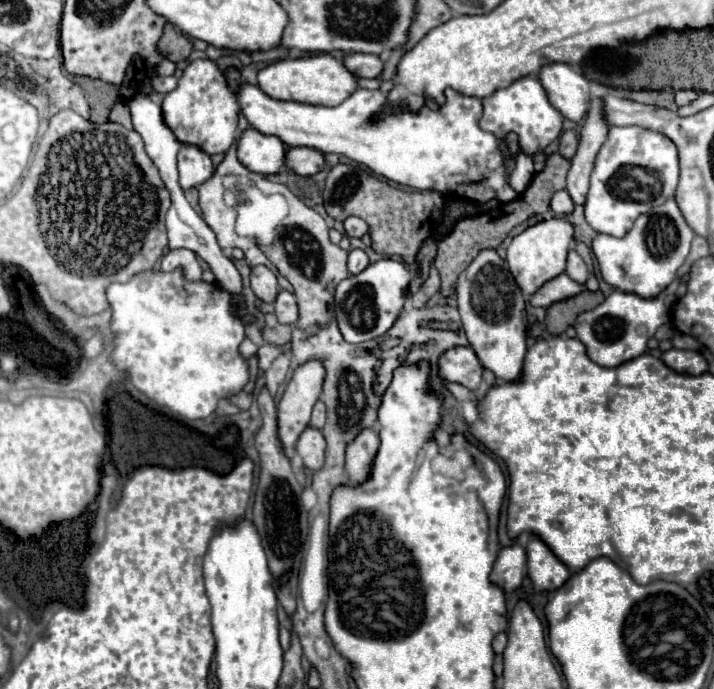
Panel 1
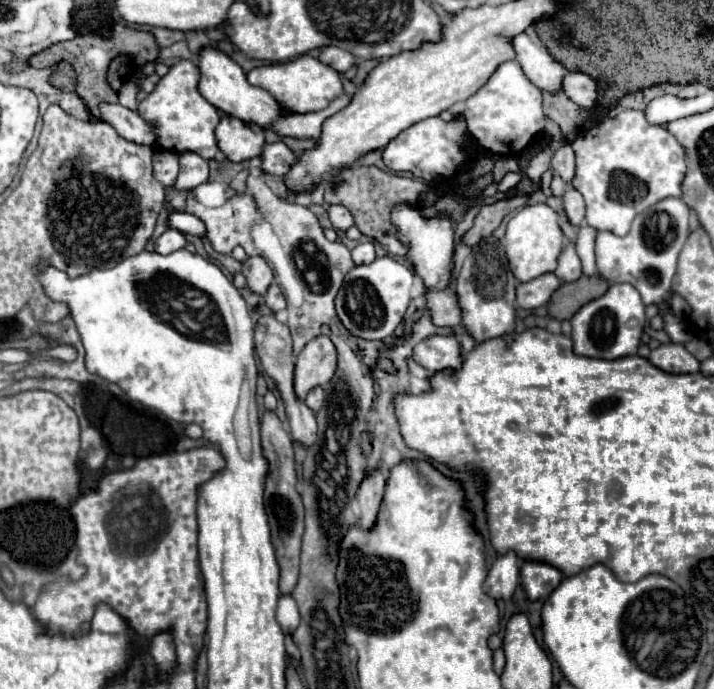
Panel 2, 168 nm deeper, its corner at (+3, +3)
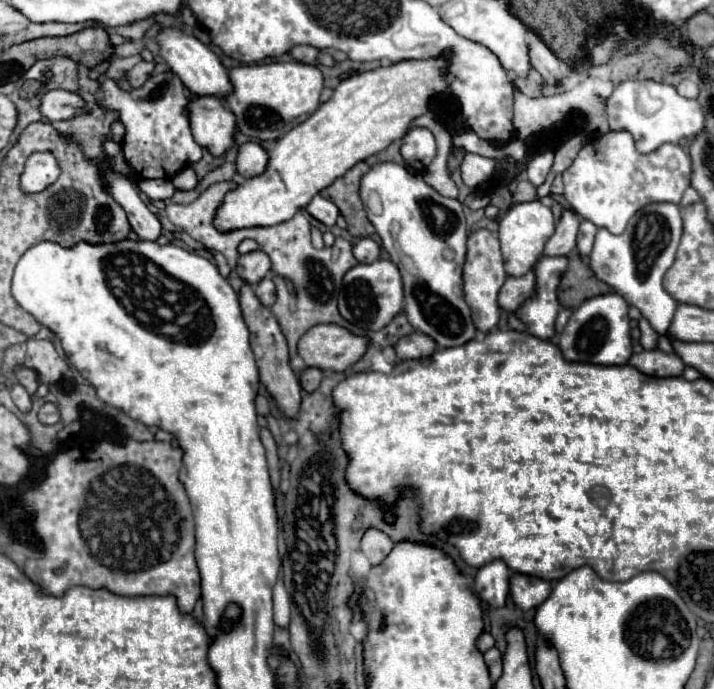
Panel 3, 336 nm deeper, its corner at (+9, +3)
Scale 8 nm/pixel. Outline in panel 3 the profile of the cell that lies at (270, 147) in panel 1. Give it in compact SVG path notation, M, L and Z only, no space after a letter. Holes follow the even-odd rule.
M191 95L189 103L185 105L185 113L189 117L195 141L201 147L209 149L211 155L219 157L233 145L235 117L227 109L223 99L213 95Z

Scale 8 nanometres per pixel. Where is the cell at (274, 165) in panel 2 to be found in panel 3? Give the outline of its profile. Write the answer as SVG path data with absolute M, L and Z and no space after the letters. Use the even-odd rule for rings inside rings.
M243 143L237 151L237 173L241 177L255 177L265 171L267 165L267 151L259 143Z

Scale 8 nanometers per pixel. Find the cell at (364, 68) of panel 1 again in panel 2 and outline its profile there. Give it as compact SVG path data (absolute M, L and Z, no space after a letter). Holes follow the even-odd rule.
M323 47L319 59L321 59L325 65L333 67L335 71L339 71L339 73L345 73L347 69L351 69L351 67L357 63L355 57L353 57L353 53L345 51L345 49L341 49L341 47Z

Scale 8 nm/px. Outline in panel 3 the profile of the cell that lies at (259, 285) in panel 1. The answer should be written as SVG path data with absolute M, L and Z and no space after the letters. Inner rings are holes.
M261 249L245 253L245 255L239 257L237 273L239 273L239 277L245 283L257 285L269 271L271 271L271 261L269 261L269 257Z

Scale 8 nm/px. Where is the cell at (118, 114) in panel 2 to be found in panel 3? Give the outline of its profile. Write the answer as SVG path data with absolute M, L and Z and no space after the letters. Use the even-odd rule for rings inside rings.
M63 89L47 91L41 95L39 111L49 121L71 119L83 111L83 99L71 91L63 91Z

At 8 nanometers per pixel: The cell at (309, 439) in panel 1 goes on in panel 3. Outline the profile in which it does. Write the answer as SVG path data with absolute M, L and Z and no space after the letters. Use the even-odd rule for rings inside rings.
M243 285L239 291L239 303L241 303L241 311L245 317L245 323L249 327L251 333L251 349L257 361L257 369L259 369L259 377L261 383L265 385L265 389L275 397L279 409L283 411L283 415L287 417L295 417L301 405L301 385L299 379L295 377L291 365L289 365L289 353L287 353L287 341L285 335L279 329L279 323L275 321L273 313L269 307L261 305L261 301L255 297L255 291L251 285Z

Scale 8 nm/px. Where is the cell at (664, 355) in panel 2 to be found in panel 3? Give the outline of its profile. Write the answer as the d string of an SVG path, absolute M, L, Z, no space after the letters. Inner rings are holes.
M659 349L633 353L629 365L649 377L677 377L685 369L685 363L679 355L669 355Z

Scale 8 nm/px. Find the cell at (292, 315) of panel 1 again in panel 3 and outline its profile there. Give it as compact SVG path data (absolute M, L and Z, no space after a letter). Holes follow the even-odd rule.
M269 277L261 279L261 281L257 283L257 287L255 287L255 295L259 297L259 301L261 301L263 305L271 307L271 305L275 303L275 285L273 285L273 281L271 281Z

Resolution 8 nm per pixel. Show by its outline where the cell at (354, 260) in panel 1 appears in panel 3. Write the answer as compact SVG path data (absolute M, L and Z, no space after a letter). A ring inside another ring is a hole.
M363 237L359 239L359 243L353 247L353 255L357 257L359 263L371 263L377 261L381 253L381 247L371 239L371 237Z

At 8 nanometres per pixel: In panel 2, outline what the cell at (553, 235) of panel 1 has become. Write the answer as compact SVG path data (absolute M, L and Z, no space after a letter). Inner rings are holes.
M541 203L523 207L515 217L511 217L505 233L505 253L509 259L509 267L513 275L525 283L543 273L551 273L557 267L557 257L563 247L563 231L559 225L557 213Z

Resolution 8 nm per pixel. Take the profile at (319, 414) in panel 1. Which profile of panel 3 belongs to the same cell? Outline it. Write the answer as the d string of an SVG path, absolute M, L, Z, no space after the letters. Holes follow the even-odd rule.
M305 367L303 373L301 373L301 387L311 393L311 391L315 391L319 387L321 379L323 379L323 371L321 369L317 369L317 367Z

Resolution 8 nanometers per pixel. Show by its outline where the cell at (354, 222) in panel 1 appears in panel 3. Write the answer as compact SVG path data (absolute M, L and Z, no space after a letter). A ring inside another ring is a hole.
M315 195L315 197L309 201L307 211L309 211L315 219L319 219L321 223L325 223L327 227L335 225L337 215L339 215L339 209L335 207L335 203L329 201L329 199L325 199L325 197L321 197L321 195Z

